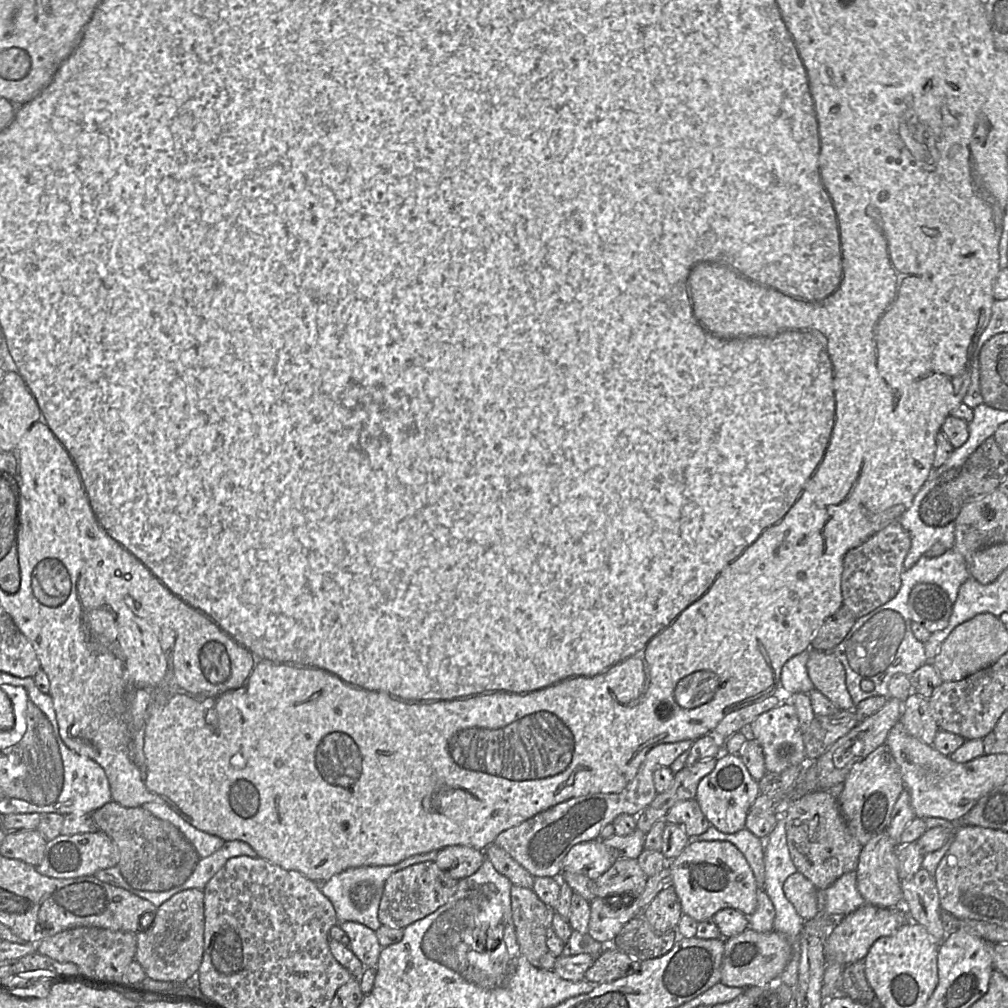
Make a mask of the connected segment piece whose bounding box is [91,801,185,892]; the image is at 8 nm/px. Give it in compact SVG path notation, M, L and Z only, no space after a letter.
M114 801L104 804L91 814L98 830L106 833L117 846L117 867L131 887L151 892L163 892L176 887L176 875L185 854L162 828L161 819L142 806L124 807Z

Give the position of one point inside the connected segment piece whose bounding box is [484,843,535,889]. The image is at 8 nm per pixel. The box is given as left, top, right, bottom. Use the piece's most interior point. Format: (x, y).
(502, 861)

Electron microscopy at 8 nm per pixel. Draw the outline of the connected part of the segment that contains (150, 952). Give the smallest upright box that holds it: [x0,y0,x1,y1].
[135,889,204,982]

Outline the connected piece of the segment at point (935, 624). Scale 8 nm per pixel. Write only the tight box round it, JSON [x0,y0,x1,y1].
[909,583,953,634]

